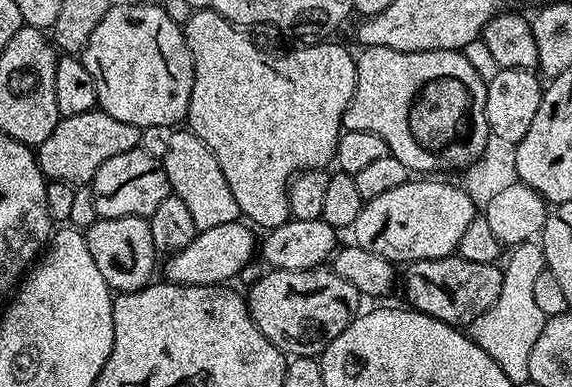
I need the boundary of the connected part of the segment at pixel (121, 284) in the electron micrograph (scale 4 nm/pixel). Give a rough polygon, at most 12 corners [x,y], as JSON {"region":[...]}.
{"region":[[97,218],[90,256],[109,290],[153,281],[158,251],[148,218]]}

